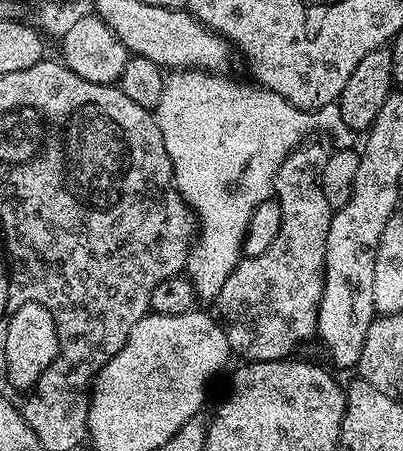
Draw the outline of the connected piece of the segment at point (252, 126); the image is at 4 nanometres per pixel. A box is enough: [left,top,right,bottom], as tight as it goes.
[156,75,355,302]

